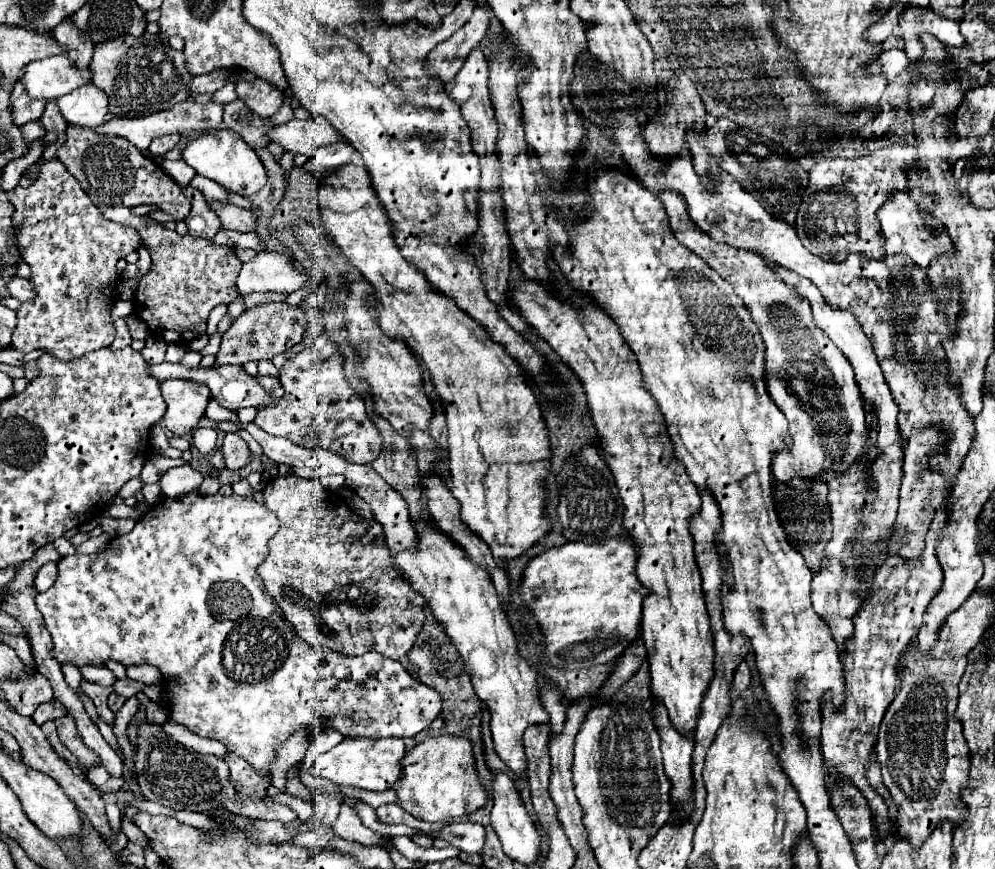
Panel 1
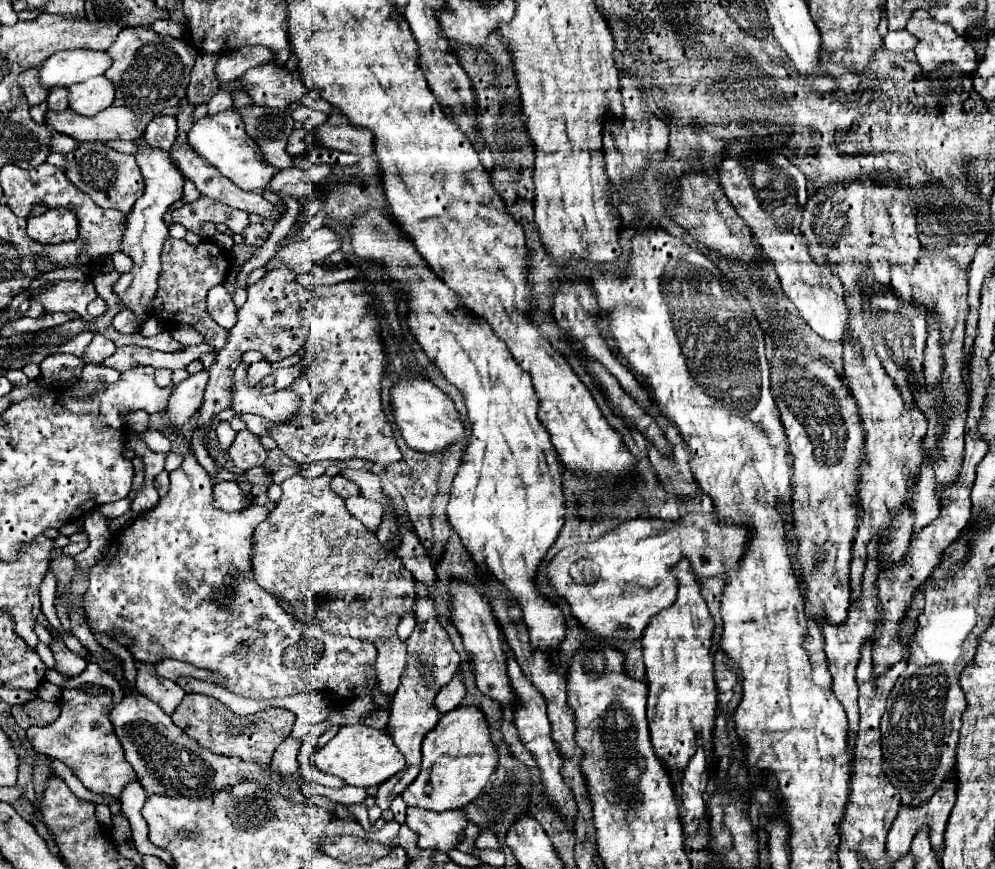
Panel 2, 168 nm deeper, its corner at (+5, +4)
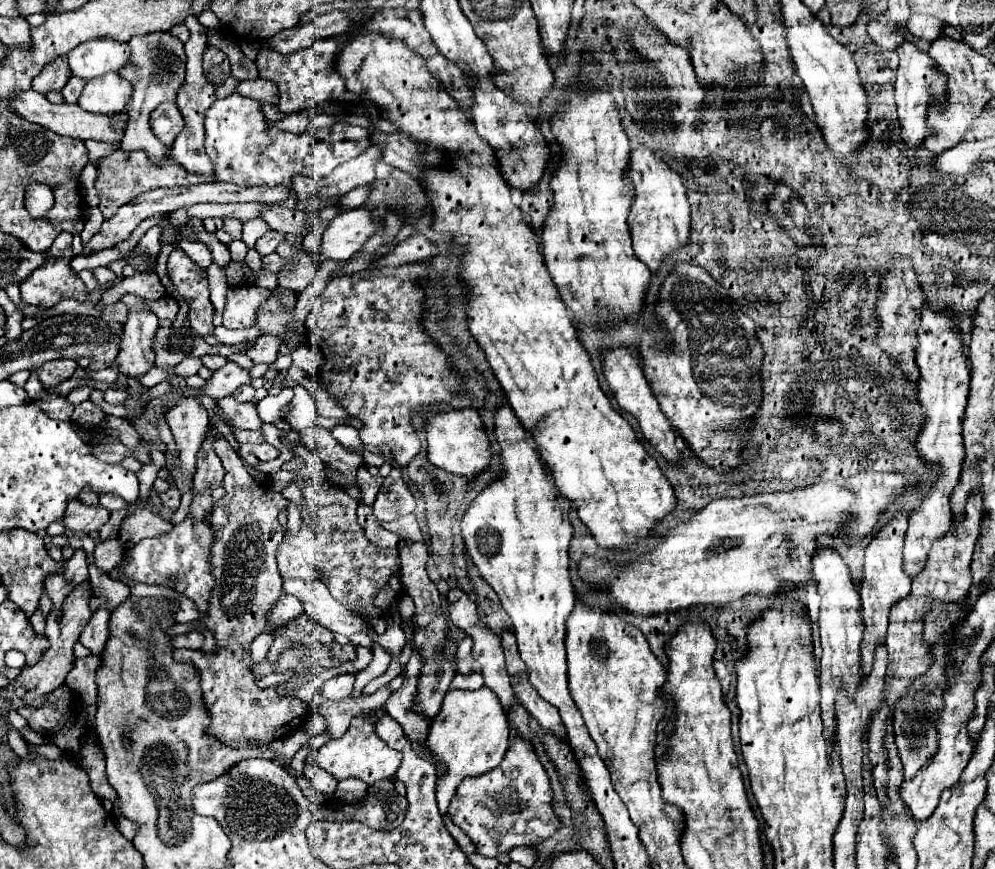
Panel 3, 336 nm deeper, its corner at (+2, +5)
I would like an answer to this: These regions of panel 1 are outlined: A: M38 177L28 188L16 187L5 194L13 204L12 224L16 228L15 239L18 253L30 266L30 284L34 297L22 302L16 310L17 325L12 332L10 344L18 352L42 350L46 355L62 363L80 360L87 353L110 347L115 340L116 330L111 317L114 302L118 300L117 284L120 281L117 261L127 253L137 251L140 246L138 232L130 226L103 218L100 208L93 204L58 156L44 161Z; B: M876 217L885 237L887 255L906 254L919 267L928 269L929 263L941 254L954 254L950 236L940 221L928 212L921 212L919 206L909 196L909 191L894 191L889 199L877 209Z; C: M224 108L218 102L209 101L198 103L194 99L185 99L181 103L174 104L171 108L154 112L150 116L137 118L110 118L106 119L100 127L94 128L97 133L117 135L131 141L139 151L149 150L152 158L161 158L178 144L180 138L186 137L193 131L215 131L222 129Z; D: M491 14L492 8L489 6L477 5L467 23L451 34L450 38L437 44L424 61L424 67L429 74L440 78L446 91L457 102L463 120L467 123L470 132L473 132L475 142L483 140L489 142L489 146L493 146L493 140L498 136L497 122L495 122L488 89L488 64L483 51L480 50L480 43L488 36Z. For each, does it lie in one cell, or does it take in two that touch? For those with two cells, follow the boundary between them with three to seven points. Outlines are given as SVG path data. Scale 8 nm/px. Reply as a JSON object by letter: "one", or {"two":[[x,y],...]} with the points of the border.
{"A":"one","B":"one","C":{"two":[[182,136],[178,133],[159,135],[150,142],[148,148]]},"D":{"two":[[479,47],[476,46],[466,56],[461,67],[445,86]]}}

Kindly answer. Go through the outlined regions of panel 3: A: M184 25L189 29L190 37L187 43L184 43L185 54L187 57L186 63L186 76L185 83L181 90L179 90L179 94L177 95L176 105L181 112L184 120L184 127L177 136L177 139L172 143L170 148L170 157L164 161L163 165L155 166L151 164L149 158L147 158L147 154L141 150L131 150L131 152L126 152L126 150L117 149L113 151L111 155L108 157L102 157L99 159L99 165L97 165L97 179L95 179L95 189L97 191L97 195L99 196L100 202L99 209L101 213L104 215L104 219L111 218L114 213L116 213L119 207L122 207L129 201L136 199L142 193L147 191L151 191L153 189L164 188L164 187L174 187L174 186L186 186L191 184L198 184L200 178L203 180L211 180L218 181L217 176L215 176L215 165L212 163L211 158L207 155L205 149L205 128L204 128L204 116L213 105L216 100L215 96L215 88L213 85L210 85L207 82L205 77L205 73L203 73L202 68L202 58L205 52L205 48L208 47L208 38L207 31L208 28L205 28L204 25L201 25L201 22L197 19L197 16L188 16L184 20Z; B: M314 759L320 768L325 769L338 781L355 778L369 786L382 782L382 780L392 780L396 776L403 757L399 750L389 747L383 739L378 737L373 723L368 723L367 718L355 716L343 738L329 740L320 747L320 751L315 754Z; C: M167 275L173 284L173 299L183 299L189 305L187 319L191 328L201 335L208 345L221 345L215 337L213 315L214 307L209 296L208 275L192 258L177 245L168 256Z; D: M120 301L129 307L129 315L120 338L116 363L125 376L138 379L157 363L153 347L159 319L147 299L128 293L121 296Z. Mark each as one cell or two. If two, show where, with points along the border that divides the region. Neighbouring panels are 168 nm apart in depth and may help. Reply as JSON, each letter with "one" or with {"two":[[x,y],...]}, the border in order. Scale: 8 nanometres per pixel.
{"A":{"two":[[170,157],[185,170],[196,174],[199,178]]},"B":"one","C":"one","D":"one"}

